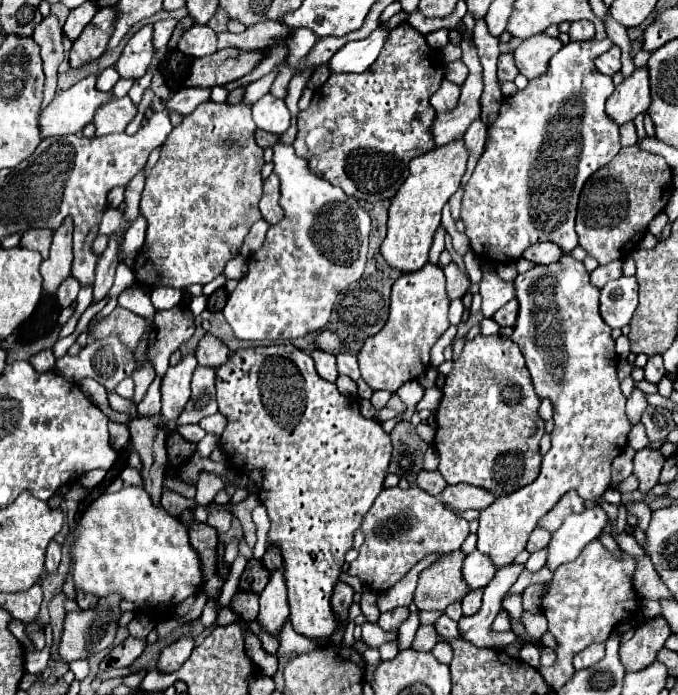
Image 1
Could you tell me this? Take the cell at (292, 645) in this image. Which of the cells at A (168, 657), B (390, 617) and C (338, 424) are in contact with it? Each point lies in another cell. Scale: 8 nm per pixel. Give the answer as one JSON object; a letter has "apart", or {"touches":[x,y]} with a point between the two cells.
{"A":"apart","B":"apart","C":{"touches":[300,633]}}

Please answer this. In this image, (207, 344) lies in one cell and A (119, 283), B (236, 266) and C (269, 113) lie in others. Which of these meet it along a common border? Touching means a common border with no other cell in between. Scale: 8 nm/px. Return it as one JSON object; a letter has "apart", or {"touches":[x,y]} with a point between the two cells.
{"A":"apart","B":"apart","C":"apart"}

